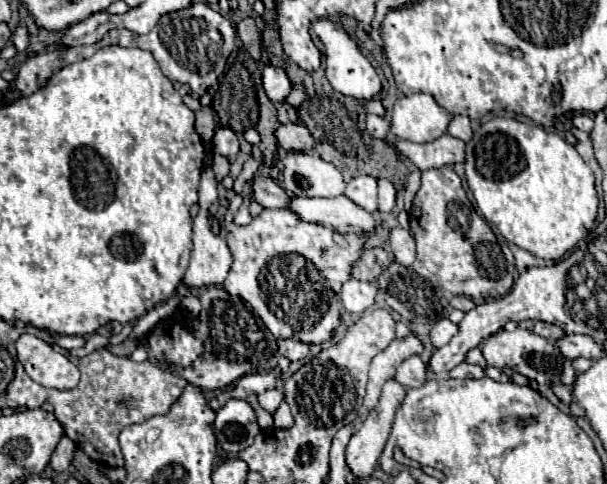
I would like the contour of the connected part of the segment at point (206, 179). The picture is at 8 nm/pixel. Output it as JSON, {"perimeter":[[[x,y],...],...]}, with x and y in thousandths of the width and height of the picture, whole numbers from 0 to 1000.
{"perimeter":[[[338,349],[331,357],[331,382],[328,382],[328,428],[334,436],[344,432],[344,424],[357,411],[357,374],[351,366],[348,349]]]}

